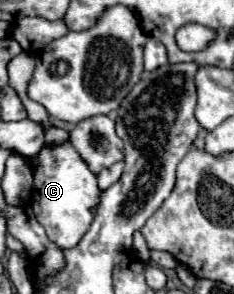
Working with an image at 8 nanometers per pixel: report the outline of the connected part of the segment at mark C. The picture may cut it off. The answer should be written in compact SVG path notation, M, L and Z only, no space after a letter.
M65 141L61 145L45 145L39 151L39 163L33 173L31 207L37 221L45 227L47 237L59 249L71 249L81 241L93 221L93 207L99 201L99 187L95 173L81 159L77 149Z

